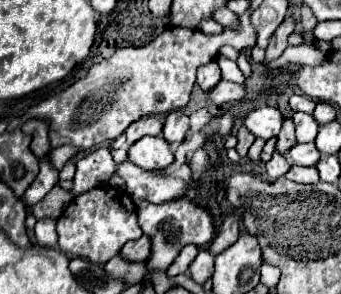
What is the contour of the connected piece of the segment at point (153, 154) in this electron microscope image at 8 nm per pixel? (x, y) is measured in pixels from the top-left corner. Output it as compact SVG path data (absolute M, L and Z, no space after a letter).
M144 136L130 146L128 160L144 170L158 170L172 164L174 154L162 136Z

